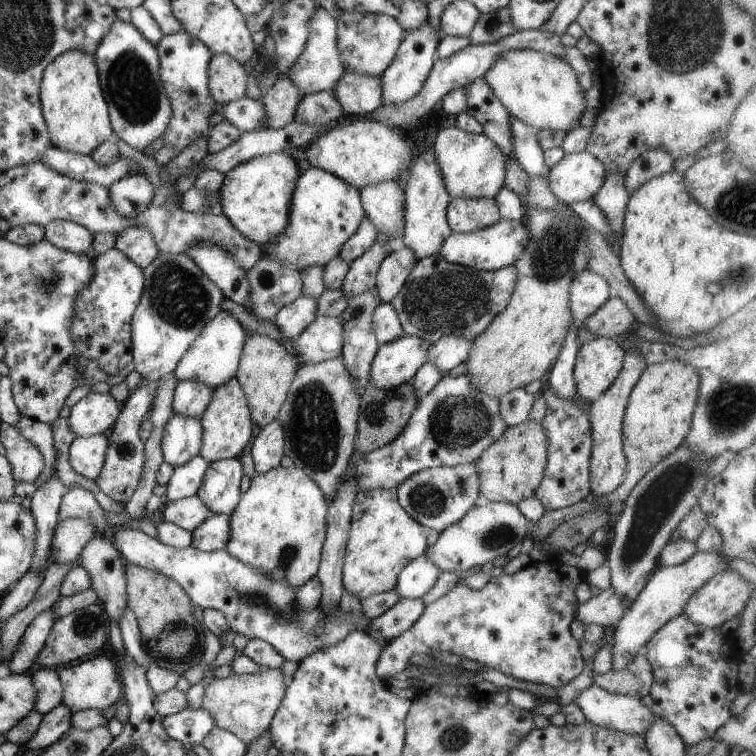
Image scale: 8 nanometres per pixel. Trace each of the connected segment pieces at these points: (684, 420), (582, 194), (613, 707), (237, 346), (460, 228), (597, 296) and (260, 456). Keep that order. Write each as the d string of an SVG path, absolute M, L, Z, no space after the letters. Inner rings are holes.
M666 360L646 365L630 393L622 420L622 446L627 460L626 478L618 487L618 494L608 496L608 502L624 504L648 470L652 470L684 442L690 430L694 408L697 408L698 388L698 370L688 362Z
M584 150L565 155L549 169L547 179L557 198L570 205L593 198L606 175L606 166Z
M594 683L577 694L574 704L582 710L587 721L600 728L614 730L614 732L626 732L626 734L636 734L636 736L644 735L644 732L654 722L654 713L642 703L640 697L608 692Z
M222 309L222 312L218 316L214 316L204 326L202 332L196 336L190 348L184 352L184 356L180 359L172 375L178 380L202 382L216 390L218 386L226 384L228 380L237 375L238 363L246 340L246 331L242 324L236 320L234 314Z
M451 198L447 206L448 224L457 233L486 228L500 219L495 198Z
M582 270L571 284L571 311L580 324L610 299L608 281L593 270Z
M276 417L258 432L250 452L257 472L264 474L280 466L284 454L284 426Z

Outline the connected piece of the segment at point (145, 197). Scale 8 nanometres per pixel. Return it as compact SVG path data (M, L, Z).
M130 174L108 186L110 204L126 218L134 218L149 207L155 186L144 174Z

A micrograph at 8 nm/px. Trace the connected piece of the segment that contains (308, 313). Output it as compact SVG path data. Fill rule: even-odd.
M301 294L294 302L284 306L272 320L282 334L294 340L316 318L319 298Z

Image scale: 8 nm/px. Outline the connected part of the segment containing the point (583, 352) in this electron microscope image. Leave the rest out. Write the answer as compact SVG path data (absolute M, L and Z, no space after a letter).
M597 337L582 344L573 370L579 396L593 402L606 392L620 374L624 356L624 349L610 337Z

